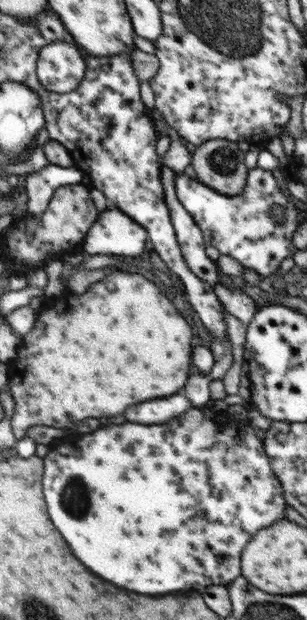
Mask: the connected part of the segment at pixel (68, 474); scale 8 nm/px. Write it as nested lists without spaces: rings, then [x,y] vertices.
[[[202,408],[186,409],[180,418],[174,418],[166,424],[158,426],[144,426],[144,424],[116,424],[108,428],[98,428],[83,436],[81,433],[72,433],[61,440],[60,445],[51,447],[43,458],[43,494],[47,505],[47,512],[54,522],[54,526],[64,534],[68,546],[72,546],[72,554],[88,566],[88,570],[100,574],[100,578],[128,588],[138,594],[166,594],[176,590],[204,590],[212,585],[227,586],[241,575],[241,556],[244,547],[252,539],[252,535],[260,528],[264,528],[280,519],[284,519],[286,500],[278,476],[274,474],[270,460],[264,450],[263,442],[254,434],[254,428],[248,424],[248,419],[230,420],[224,425],[218,424],[214,415],[206,416]]]

